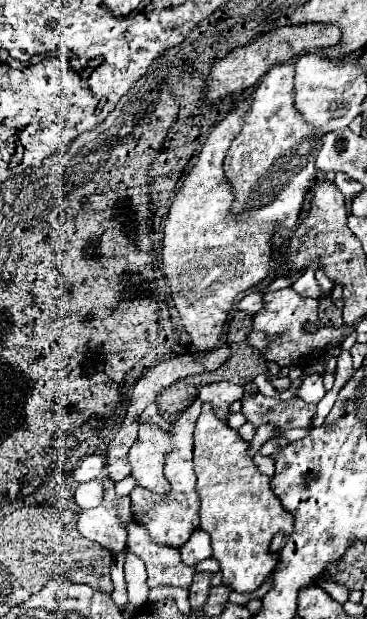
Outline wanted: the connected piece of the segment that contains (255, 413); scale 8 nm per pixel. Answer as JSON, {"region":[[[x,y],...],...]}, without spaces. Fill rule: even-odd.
{"region":[[[256,392],[244,394],[242,414],[256,428],[262,424],[274,424],[282,430],[304,428],[312,424],[312,418],[316,414],[316,404],[308,404],[296,396],[290,400],[281,400]]]}

